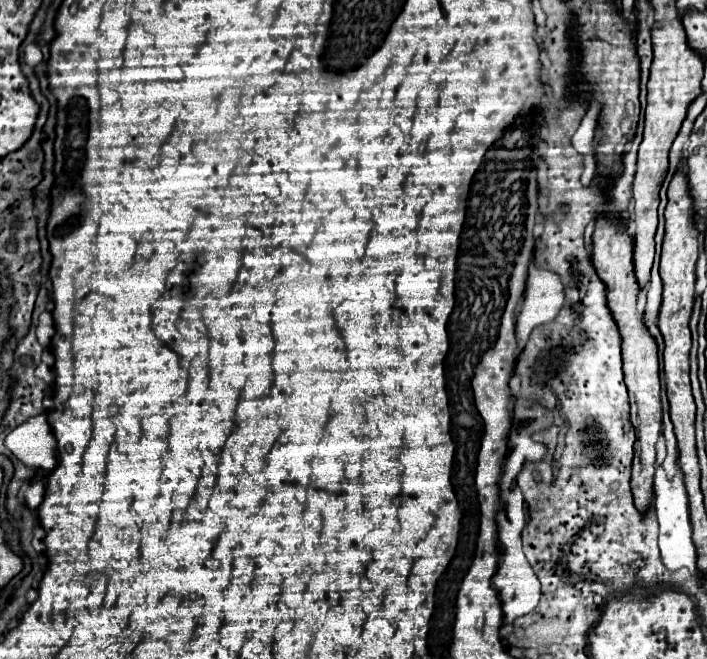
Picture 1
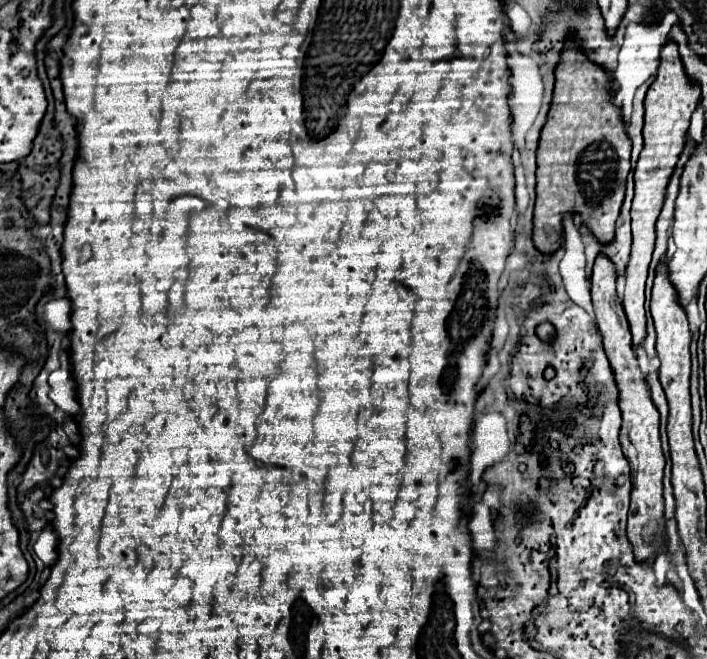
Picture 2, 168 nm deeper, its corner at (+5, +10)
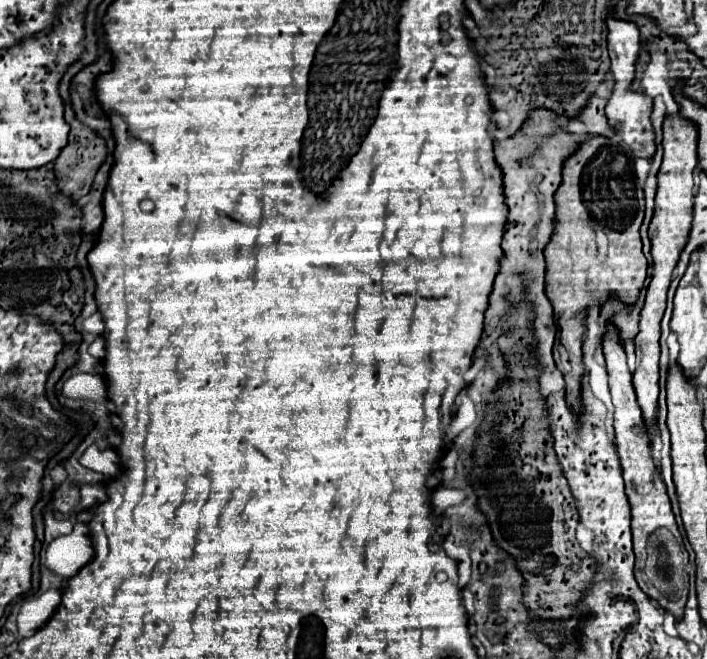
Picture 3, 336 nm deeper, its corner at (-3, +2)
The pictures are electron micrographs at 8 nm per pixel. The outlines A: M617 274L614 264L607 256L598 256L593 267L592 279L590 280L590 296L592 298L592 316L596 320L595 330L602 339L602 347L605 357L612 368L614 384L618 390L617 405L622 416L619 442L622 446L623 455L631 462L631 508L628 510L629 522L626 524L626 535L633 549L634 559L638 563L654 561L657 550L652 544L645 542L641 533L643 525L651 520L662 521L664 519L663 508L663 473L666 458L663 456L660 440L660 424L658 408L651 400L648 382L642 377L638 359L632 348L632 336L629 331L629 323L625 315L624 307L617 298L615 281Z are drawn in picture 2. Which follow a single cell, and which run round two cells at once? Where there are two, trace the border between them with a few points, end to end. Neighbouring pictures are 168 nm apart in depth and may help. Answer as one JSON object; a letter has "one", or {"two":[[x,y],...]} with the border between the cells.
{"A":"one"}

